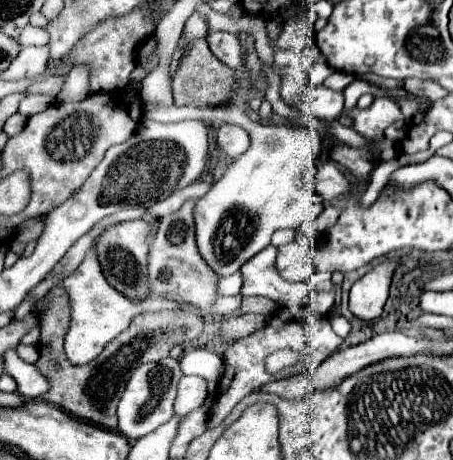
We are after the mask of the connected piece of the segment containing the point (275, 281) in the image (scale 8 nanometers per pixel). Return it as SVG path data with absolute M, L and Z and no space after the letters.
M273 245L265 247L257 259L249 259L245 267L241 267L243 287L241 295L245 297L267 297L273 301L283 301L285 293L289 291L289 283L279 277L275 269L277 249Z

